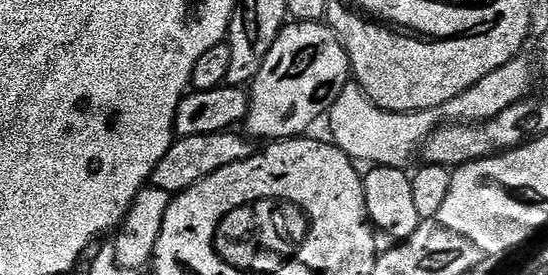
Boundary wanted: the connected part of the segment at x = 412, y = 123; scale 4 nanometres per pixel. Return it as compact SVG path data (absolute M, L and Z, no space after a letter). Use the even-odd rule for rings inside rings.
M526 57L515 58L509 64L501 64L497 72L489 72L485 80L477 80L473 88L465 88L461 96L453 96L444 106L433 110L417 110L406 114L397 114L394 110L382 110L376 102L357 84L349 84L337 96L329 111L331 118L330 141L340 146L349 157L371 166L410 167L411 157L420 153L427 139L447 124L474 124L488 122L496 118L505 108L523 101L528 93L527 85L531 82L531 66ZM360 158L360 159L359 159Z

